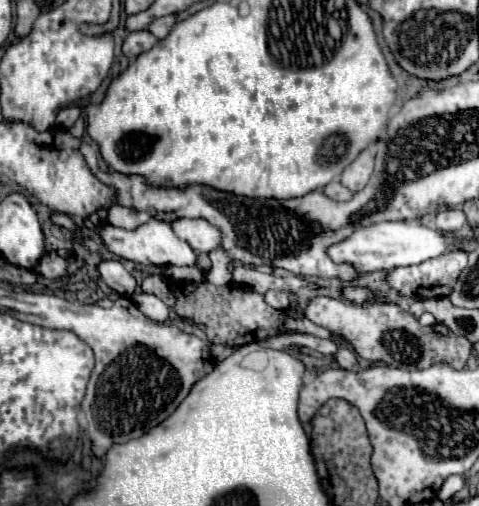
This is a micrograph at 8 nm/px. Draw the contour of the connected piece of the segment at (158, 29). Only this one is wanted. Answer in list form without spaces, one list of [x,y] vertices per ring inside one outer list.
[[[163,16],[163,18],[155,18],[151,24],[149,24],[149,32],[155,36],[155,38],[165,38],[169,34],[169,30],[175,26],[175,16]]]

